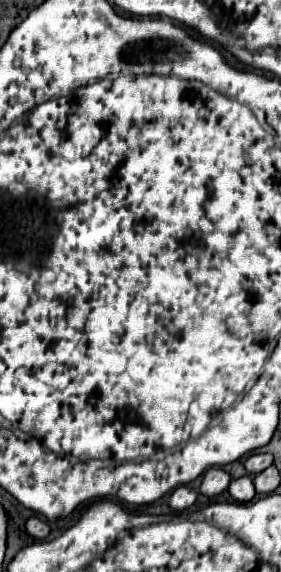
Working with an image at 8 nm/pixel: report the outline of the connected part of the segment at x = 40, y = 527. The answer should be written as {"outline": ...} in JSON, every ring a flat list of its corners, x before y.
{"outline":[[33,516,33,518,29,518,27,520,27,532,33,536,33,538,39,538,39,540,43,540,43,538,47,538,49,536,49,526,47,526,47,522,43,522,41,518,37,518,37,516]]}

